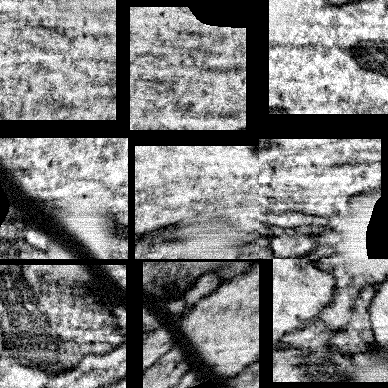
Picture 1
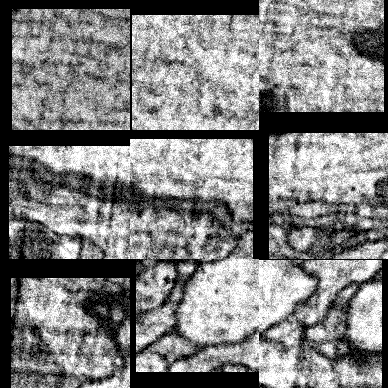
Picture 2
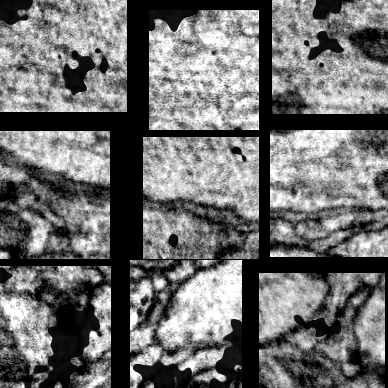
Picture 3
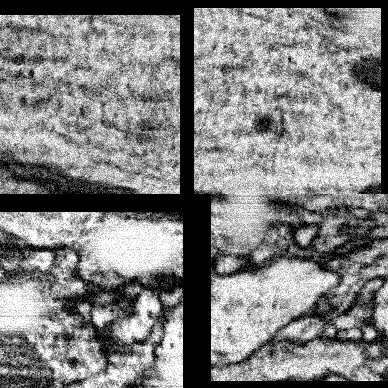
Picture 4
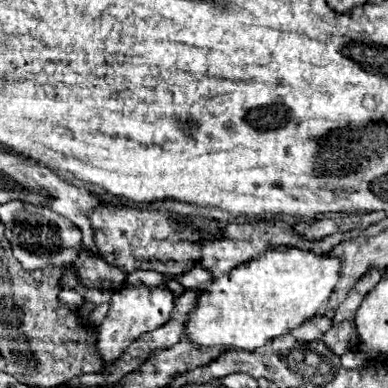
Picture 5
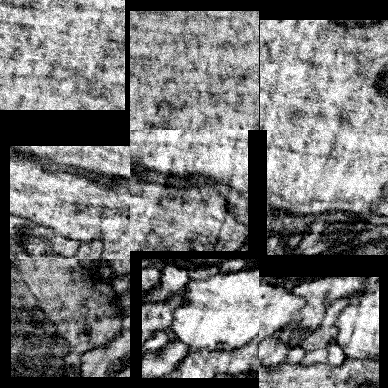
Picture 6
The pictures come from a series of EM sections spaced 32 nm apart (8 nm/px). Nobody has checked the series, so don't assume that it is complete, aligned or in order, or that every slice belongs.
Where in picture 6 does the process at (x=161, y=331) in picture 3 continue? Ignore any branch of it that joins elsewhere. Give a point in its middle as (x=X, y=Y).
(x=227, y=311)

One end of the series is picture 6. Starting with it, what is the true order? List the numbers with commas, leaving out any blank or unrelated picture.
6, 4, 2, 1, 3, 5

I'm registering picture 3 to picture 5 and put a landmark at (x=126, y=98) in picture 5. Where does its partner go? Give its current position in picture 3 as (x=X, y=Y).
(x=120, y=88)

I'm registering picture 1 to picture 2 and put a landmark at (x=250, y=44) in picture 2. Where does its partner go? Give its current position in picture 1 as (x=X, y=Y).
(x=232, y=46)

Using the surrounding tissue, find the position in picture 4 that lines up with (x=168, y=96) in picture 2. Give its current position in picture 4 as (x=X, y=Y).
(x=153, y=102)

